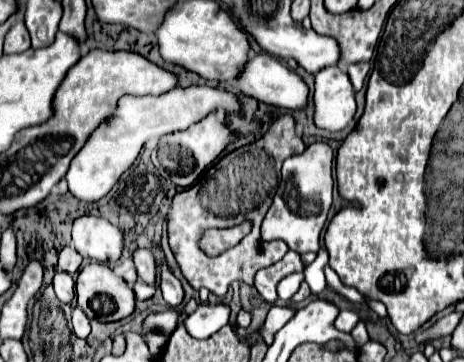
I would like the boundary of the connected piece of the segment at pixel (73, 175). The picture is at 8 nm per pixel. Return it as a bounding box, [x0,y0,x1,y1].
[66,85,240,201]

